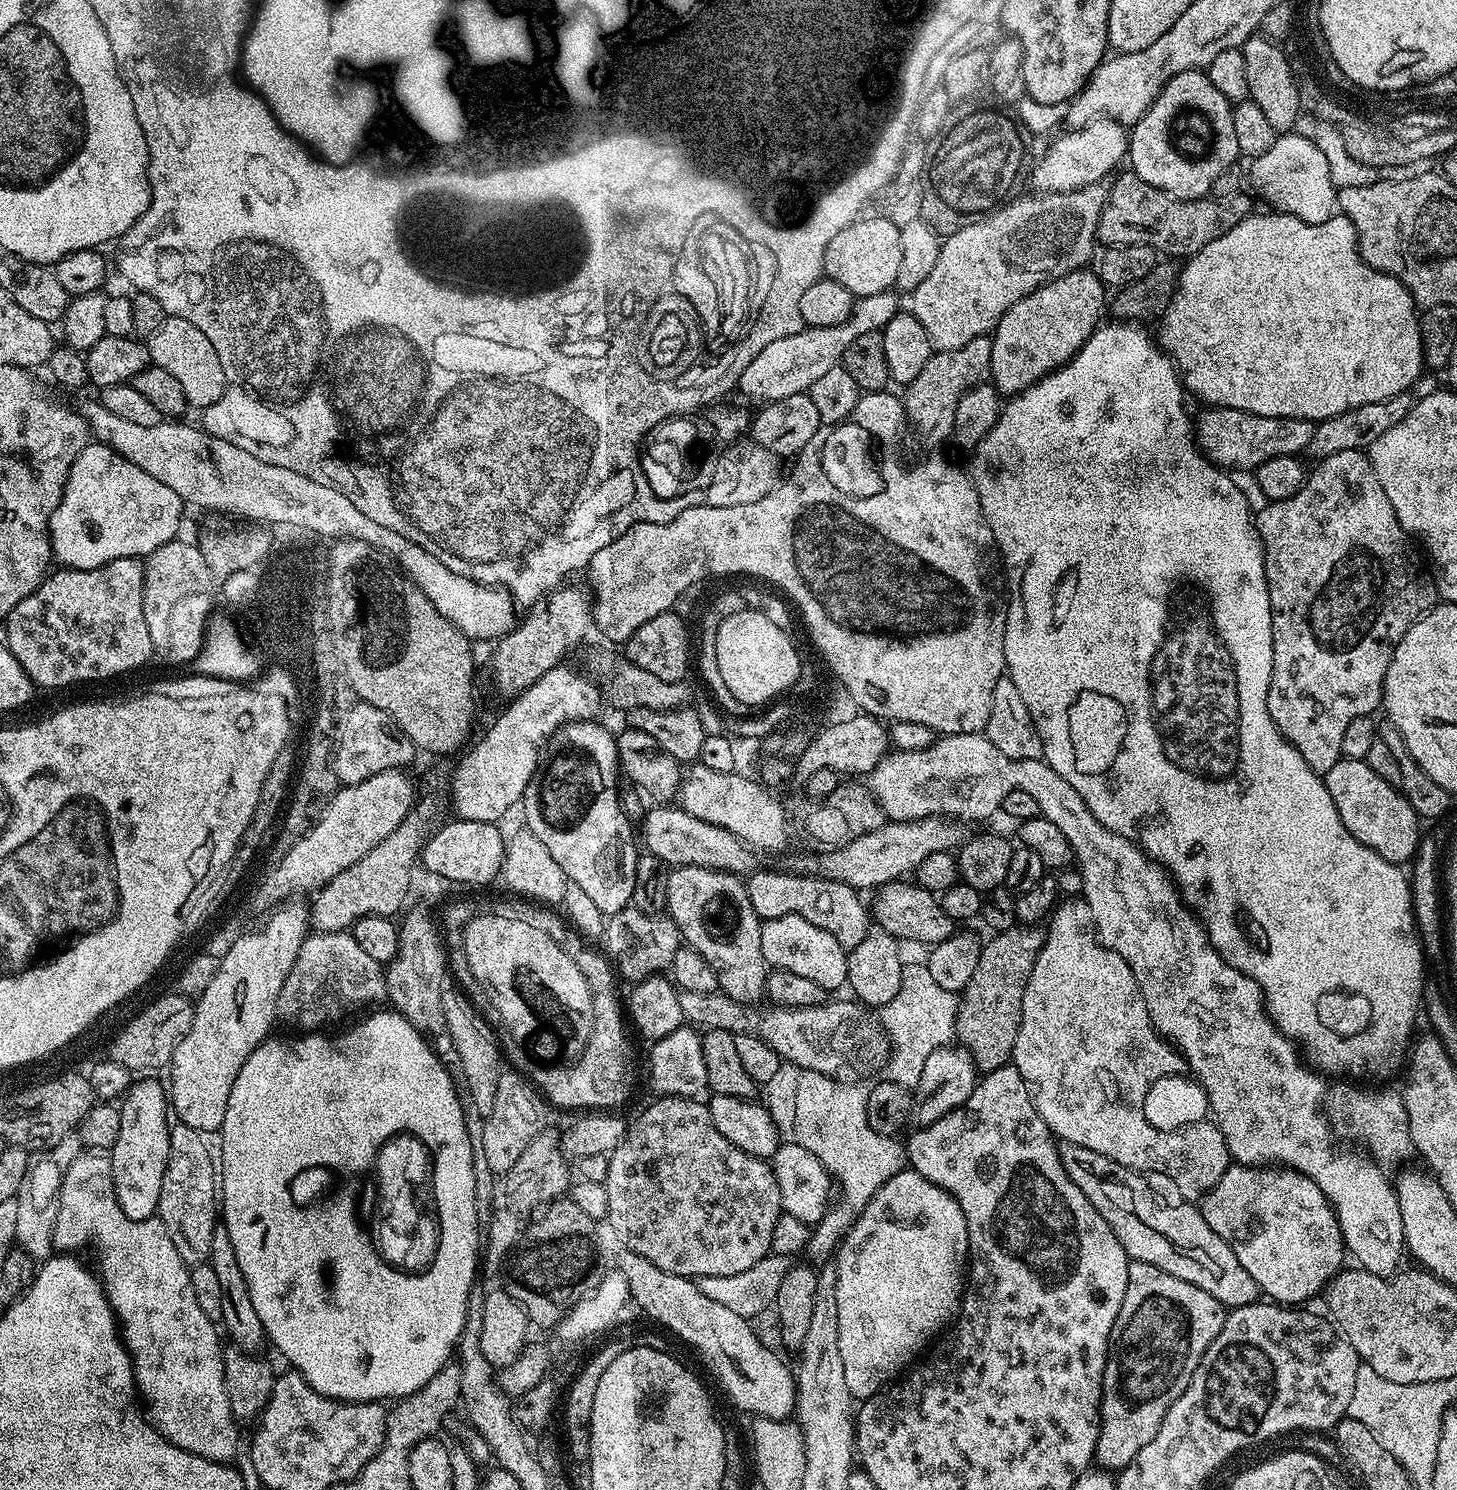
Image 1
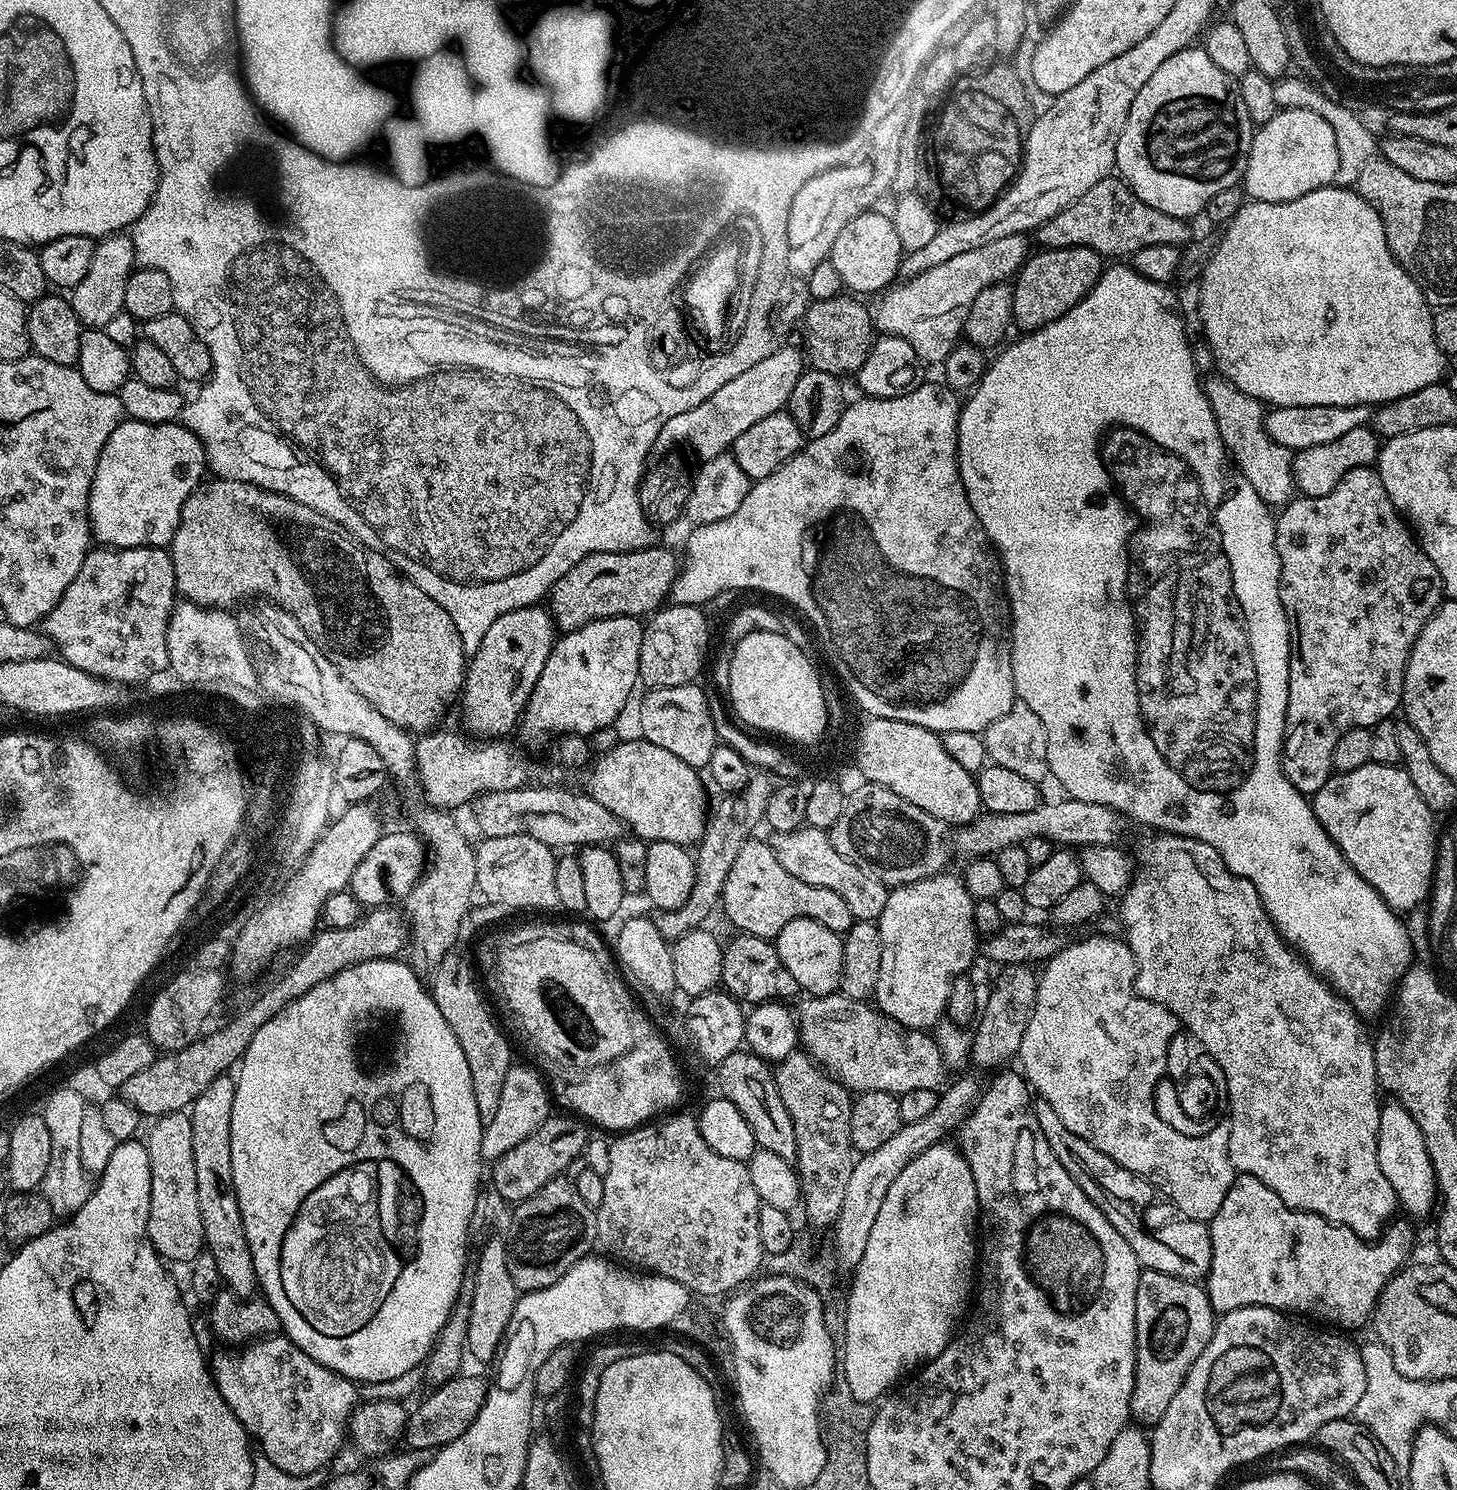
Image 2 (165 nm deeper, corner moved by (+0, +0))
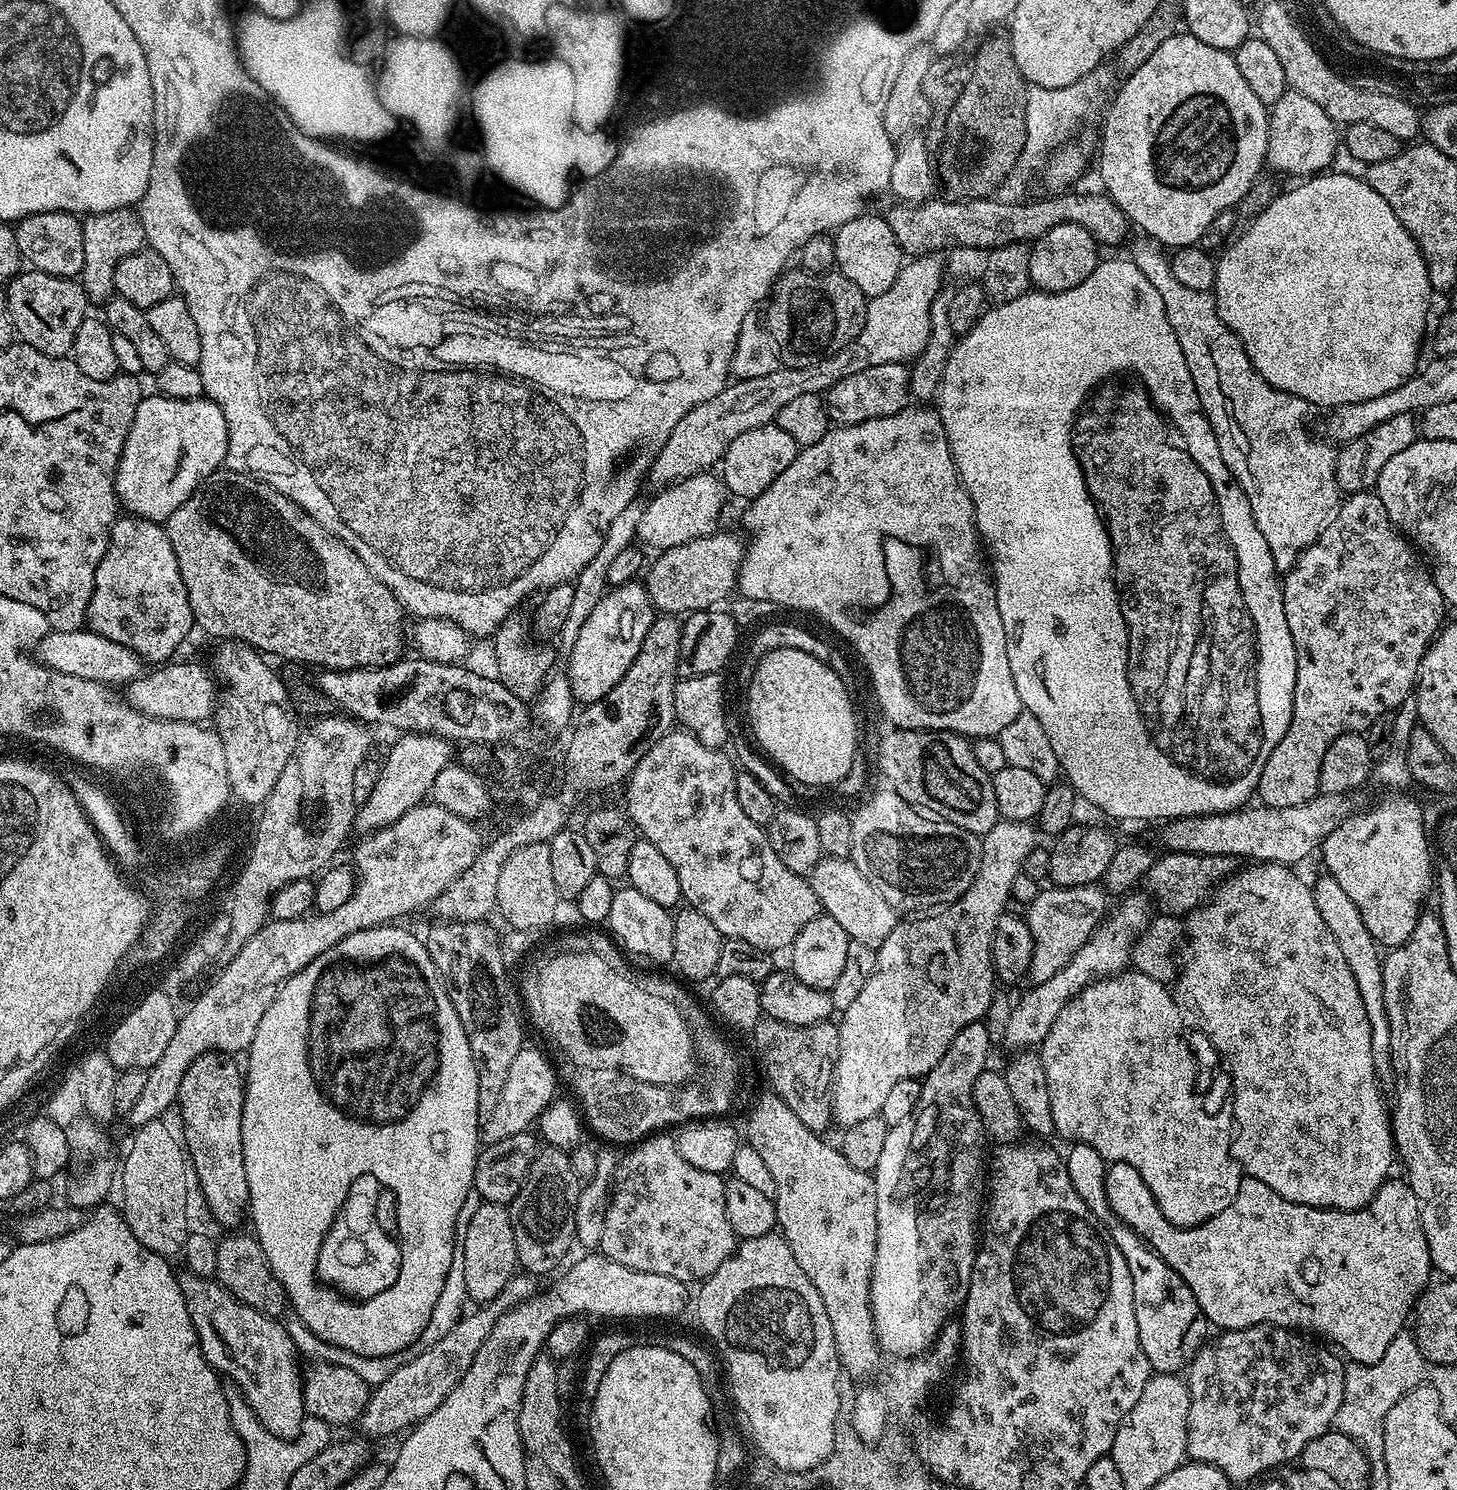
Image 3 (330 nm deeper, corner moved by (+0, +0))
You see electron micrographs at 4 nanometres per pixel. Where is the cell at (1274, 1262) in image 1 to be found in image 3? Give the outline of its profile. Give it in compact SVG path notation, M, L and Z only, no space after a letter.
M1126 1162L1108 1164L1108 1173L1104 1179L1104 1193L1108 1195L1108 1208L1110 1212L1113 1212L1111 1215L1126 1226L1130 1226L1130 1230L1139 1234L1140 1239L1180 1275L1182 1282L1186 1282L1186 1286L1190 1286L1194 1298L1198 1298L1198 1306L1202 1306L1209 1325L1216 1327L1217 1324L1220 1330L1229 1332L1239 1328L1258 1326L1259 1324L1277 1324L1279 1328L1289 1330L1305 1328L1308 1332L1317 1332L1318 1335L1333 1340L1333 1342L1328 1342L1335 1345L1354 1364L1373 1364L1382 1358L1382 1354L1386 1354L1390 1342L1394 1342L1398 1333L1405 1331L1407 1324L1404 1323L1407 1320L1409 1323L1416 1307L1416 1301L1419 1300L1425 1288L1429 1287L1430 1281L1433 1279L1431 1276L1434 1276L1430 1250L1426 1246L1426 1234L1422 1230L1422 1222L1420 1221L1418 1198L1414 1198L1414 1190L1408 1185L1407 1179L1404 1178L1385 1180L1376 1197L1366 1207L1353 1212L1337 1212L1334 1208L1311 1208L1305 1204L1295 1204L1278 1194L1274 1194L1274 1190L1270 1190L1270 1186L1266 1186L1266 1182L1244 1178L1241 1179L1238 1186L1238 1194L1234 1194L1234 1202L1230 1202L1230 1206L1226 1206L1226 1210L1222 1210L1222 1214L1214 1214L1214 1218L1210 1218L1194 1228L1178 1228L1171 1224L1160 1213L1159 1206L1154 1202L1154 1194L1150 1194L1150 1186L1146 1186L1146 1182L1142 1182L1138 1170L1134 1170L1134 1166L1129 1166Z

